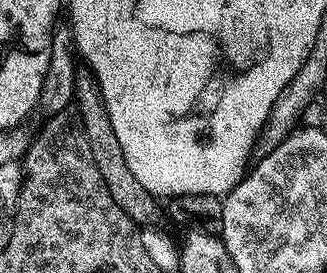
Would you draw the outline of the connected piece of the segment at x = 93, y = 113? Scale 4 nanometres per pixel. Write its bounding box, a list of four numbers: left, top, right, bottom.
[74,68,164,228]

